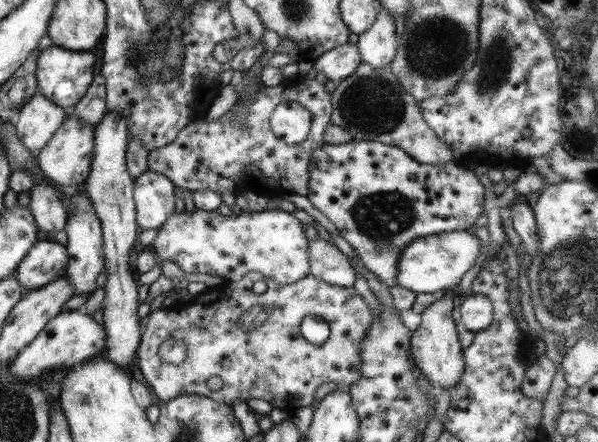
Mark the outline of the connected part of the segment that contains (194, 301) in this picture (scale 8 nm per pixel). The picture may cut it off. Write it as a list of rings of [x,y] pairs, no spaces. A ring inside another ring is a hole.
[[[249,272],[237,282],[223,281],[216,287],[206,287],[202,293],[191,299],[180,298],[169,308],[151,311],[143,324],[145,329],[136,348],[137,364],[156,401],[168,401],[185,395],[203,395],[219,404],[231,407],[236,400],[248,401],[250,398],[259,398],[268,402],[271,408],[279,408],[279,410],[291,413],[301,406],[309,407],[314,401],[315,388],[325,382],[334,382],[337,387],[345,388],[359,380],[361,361],[357,356],[357,350],[371,325],[371,311],[352,286],[333,286],[317,280],[310,274],[293,284],[281,285],[272,278],[263,277],[258,272]],[[256,280],[265,282],[267,290],[263,294],[252,292],[251,286]],[[251,306],[267,308],[269,317],[265,319],[261,327],[245,333],[239,327],[239,318],[241,318],[241,313]],[[308,314],[314,314],[323,319],[329,326],[329,336],[321,346],[309,344],[301,337],[299,327]],[[165,340],[185,342],[187,350],[185,350],[183,363],[171,365],[157,357],[157,349]],[[213,376],[222,380],[222,387],[217,391],[210,391],[205,387],[205,380]]]

